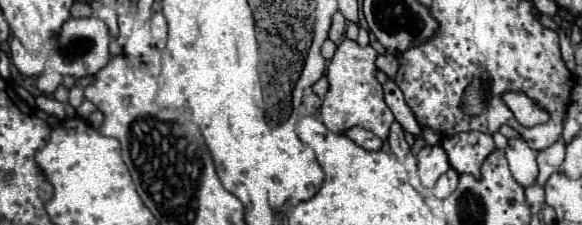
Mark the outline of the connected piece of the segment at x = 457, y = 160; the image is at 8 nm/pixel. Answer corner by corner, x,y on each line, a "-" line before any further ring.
461,132
441,142
449,156
449,164
457,174
479,176
483,160
495,150
495,142
483,132

